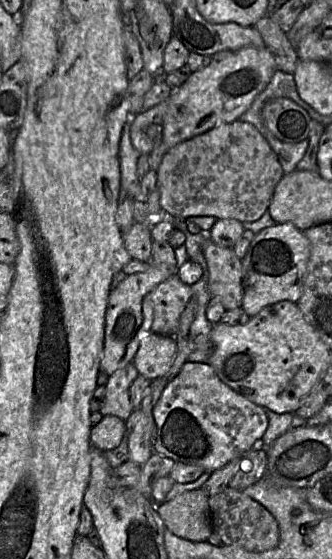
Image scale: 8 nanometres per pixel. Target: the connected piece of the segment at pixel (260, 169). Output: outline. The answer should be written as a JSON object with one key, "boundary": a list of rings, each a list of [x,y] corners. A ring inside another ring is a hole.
{"boundary":[[[236,120],[169,149],[157,174],[161,209],[174,218],[213,216],[248,222],[258,220],[268,210],[284,172],[277,155],[256,127]]]}

